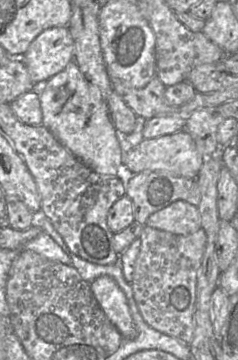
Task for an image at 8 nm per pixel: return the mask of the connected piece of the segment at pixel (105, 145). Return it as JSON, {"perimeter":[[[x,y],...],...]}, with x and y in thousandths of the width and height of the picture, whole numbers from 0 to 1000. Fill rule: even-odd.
{"perimeter":[[[303,169],[269,194],[239,203],[223,214],[214,214],[206,222],[197,222],[189,231],[181,231],[164,247],[164,267],[168,267],[168,289],[172,289],[172,306],[176,306],[176,347],[193,353],[315,436],[324,436],[332,444],[340,444],[353,456],[361,456],[378,469],[387,469],[395,478],[433,486],[433,489],[496,489],[508,486],[517,478],[517,436],[525,425],[521,400],[517,400],[517,383],[508,375],[529,372],[504,372],[466,331],[462,314],[458,314],[458,297],[450,281],[437,275],[424,253],[412,242],[387,236],[345,206],[336,197],[328,181]]]}

